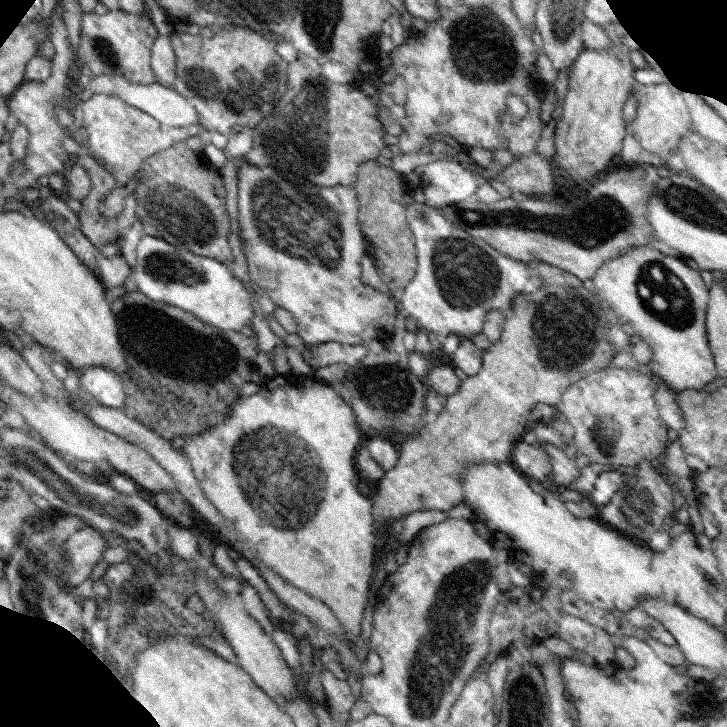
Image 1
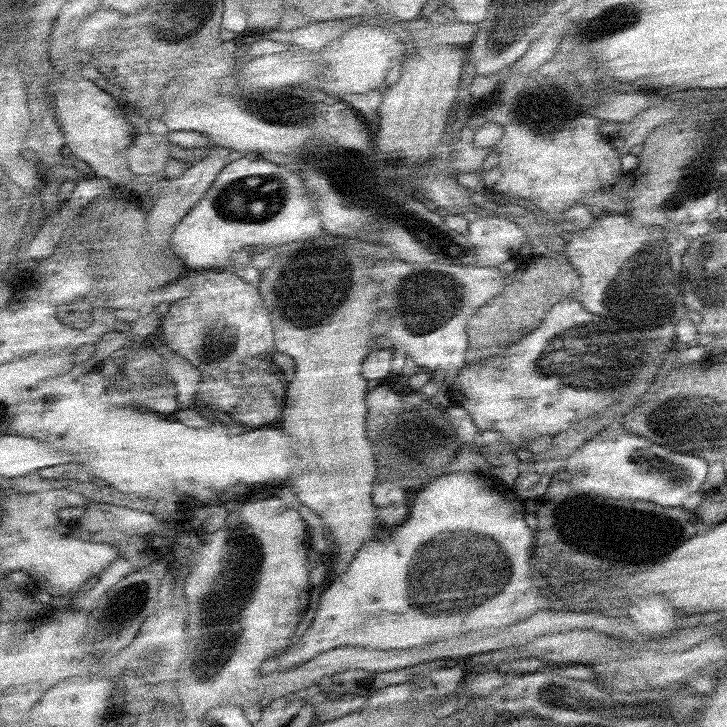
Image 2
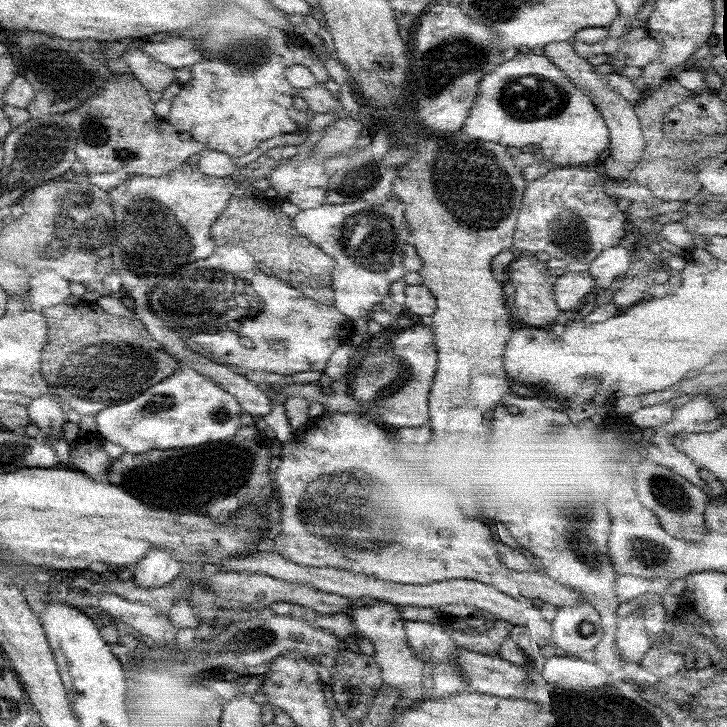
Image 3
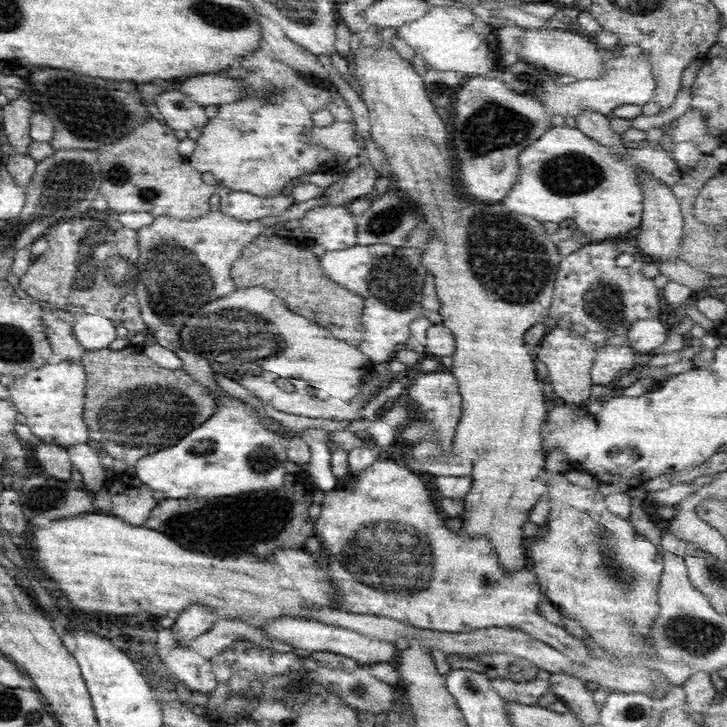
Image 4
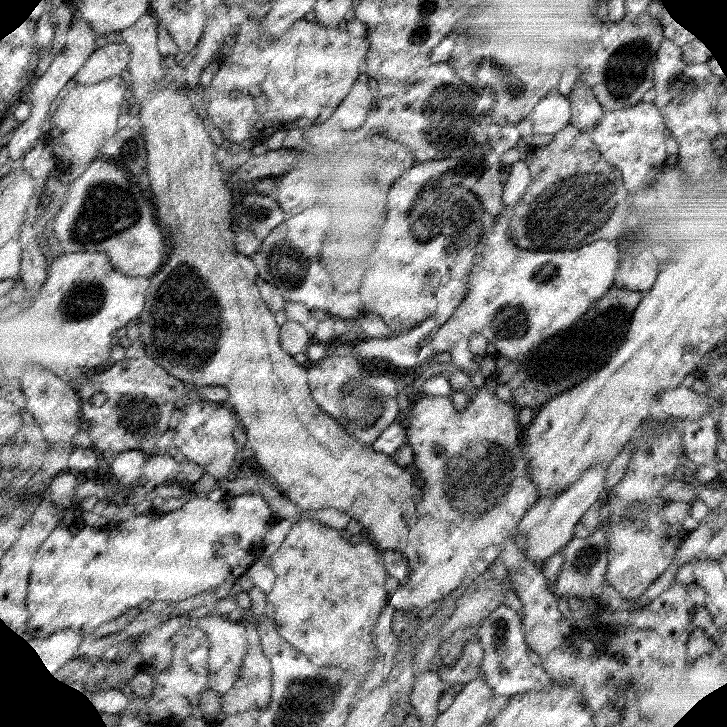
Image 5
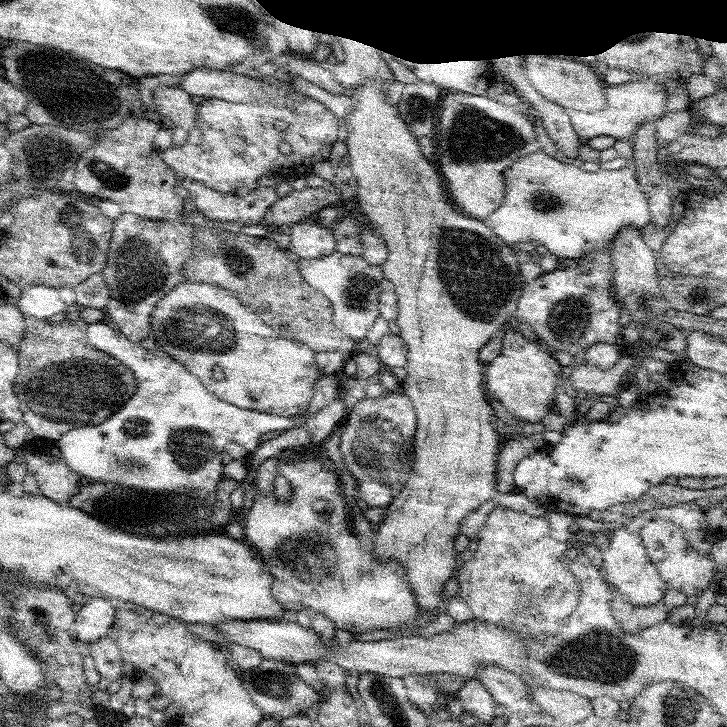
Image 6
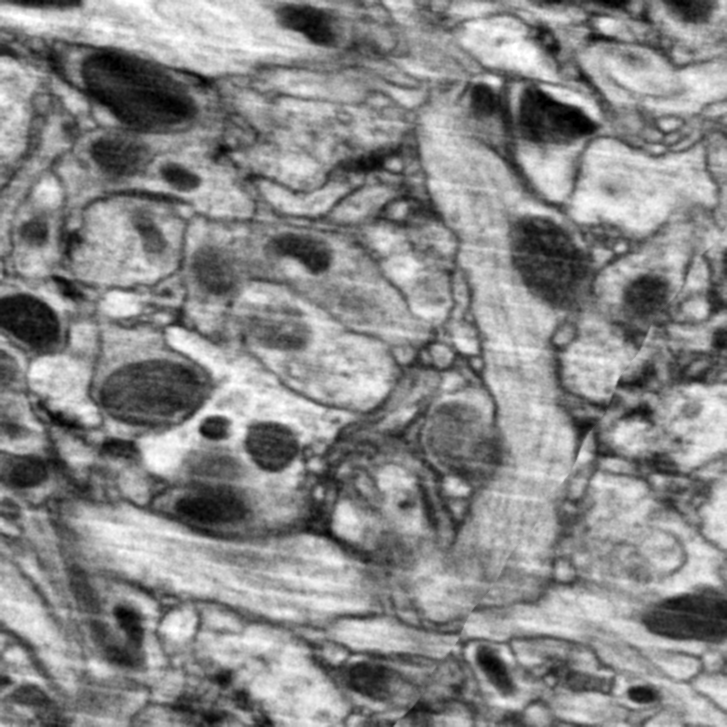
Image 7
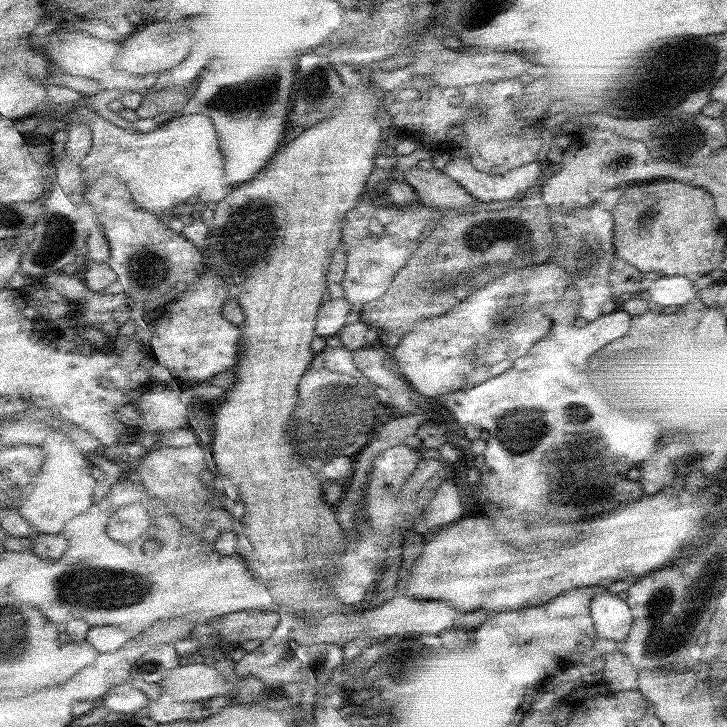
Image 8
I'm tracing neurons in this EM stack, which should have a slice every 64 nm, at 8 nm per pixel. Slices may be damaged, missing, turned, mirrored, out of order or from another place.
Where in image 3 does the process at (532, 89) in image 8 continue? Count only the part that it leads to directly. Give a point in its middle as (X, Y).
(155, 77)

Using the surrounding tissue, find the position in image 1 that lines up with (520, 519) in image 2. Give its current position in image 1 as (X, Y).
(259, 394)

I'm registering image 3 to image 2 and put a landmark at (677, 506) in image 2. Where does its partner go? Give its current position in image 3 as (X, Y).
(128, 455)

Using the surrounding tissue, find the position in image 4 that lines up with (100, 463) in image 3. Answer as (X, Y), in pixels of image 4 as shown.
(141, 509)

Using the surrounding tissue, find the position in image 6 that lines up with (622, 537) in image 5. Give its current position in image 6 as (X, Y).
(225, 688)

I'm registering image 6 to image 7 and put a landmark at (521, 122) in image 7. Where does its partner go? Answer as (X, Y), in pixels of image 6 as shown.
(453, 134)

